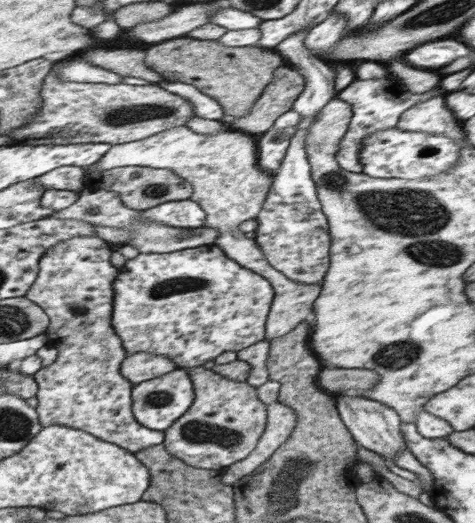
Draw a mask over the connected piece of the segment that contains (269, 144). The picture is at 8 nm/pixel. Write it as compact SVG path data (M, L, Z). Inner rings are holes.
M285 127L285 129L269 128L264 134L256 136L259 149L259 167L265 173L276 174L282 167L282 161L289 151L290 141L293 139L297 127Z

